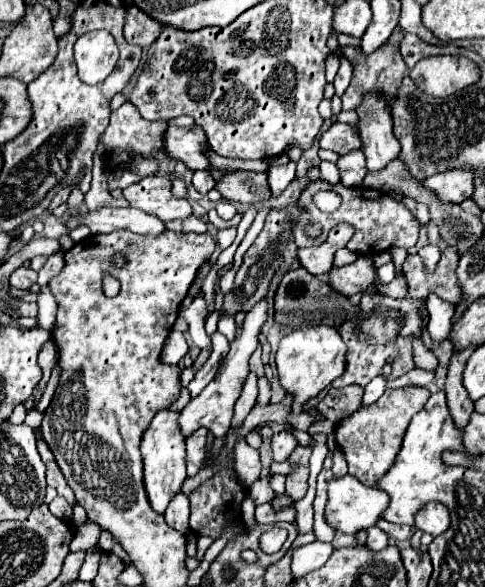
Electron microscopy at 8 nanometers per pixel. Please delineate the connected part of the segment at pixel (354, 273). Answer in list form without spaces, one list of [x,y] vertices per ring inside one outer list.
[[[359,255],[355,263],[345,267],[333,267],[329,273],[329,283],[339,293],[351,297],[357,293],[367,293],[377,279],[377,267],[371,257]]]

